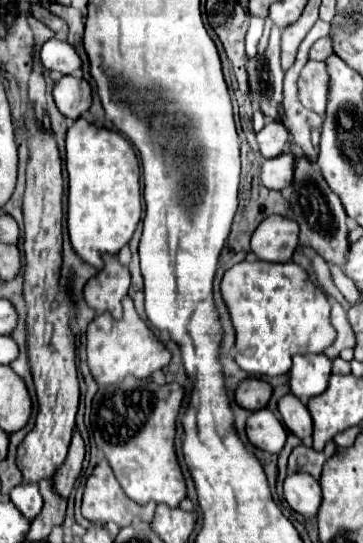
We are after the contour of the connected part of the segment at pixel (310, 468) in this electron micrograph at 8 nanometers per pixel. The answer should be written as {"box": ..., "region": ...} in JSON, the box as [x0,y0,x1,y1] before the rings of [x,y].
{"box":[287,441,337,479],"region":[[[329,441],[329,443],[325,445],[325,449],[319,451],[319,453],[313,451],[311,447],[299,445],[299,447],[295,447],[293,453],[291,453],[287,469],[289,469],[291,473],[303,471],[303,473],[309,473],[309,475],[313,475],[315,479],[319,479],[321,469],[323,469],[323,463],[335,453],[335,449],[337,449],[335,441]]]}

